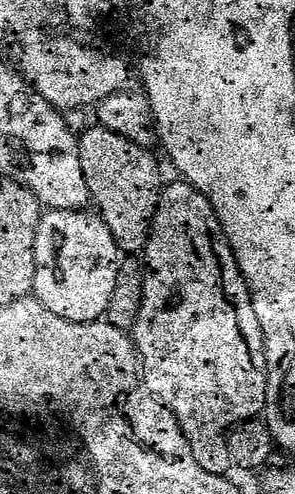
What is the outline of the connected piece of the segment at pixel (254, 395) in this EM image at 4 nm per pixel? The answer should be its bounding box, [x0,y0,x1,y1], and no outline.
[132,181,268,475]

